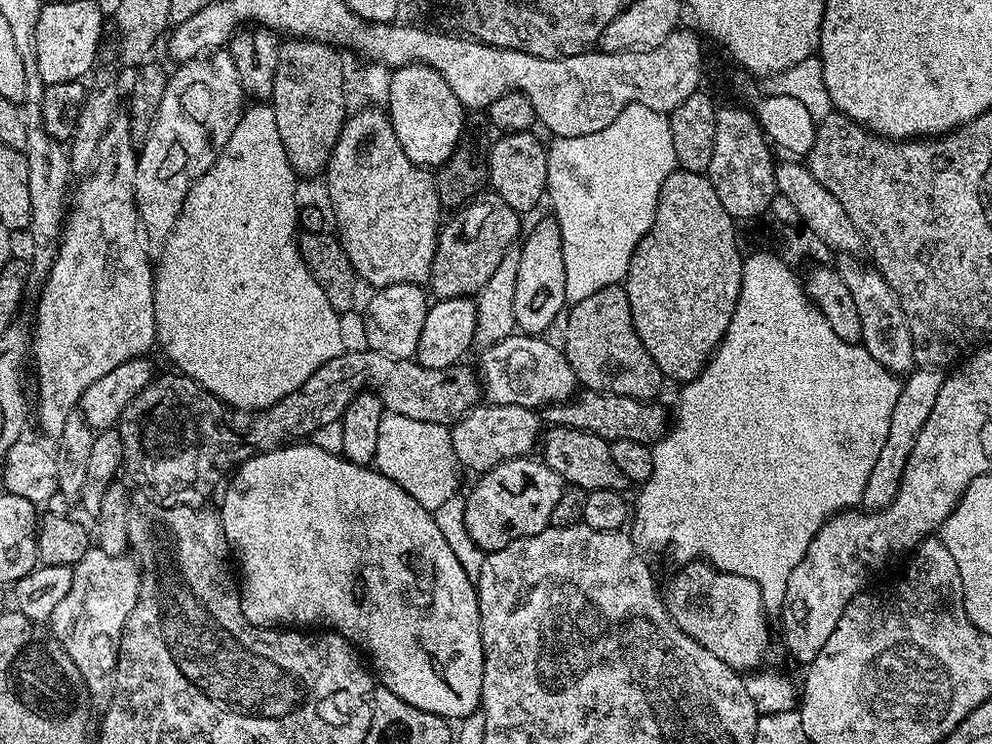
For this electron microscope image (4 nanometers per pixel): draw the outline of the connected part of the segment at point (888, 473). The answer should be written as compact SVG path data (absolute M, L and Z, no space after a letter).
M917 367L907 373L901 383L898 402L894 402L894 414L890 414L890 434L886 434L886 443L882 446L882 454L878 454L878 462L874 462L874 470L870 470L870 478L866 478L862 501L865 509L883 510L890 506L890 502L894 502L906 462L910 458L910 450L914 450L914 442L922 426L926 426L926 418L934 406L934 398L938 398L938 390L942 390L944 377L945 373L939 368Z

